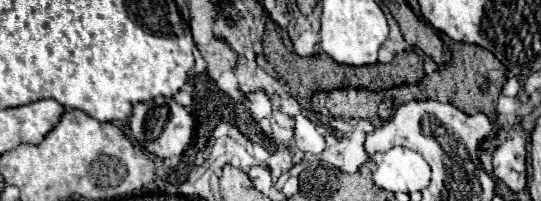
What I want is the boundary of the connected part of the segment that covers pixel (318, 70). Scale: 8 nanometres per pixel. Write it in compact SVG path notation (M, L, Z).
M268 19L265 24L265 33L262 37L263 54L266 55L268 63L272 63L274 71L278 77L284 79L284 83L290 87L292 97L302 105L310 107L310 97L316 91L332 91L332 89L362 88L374 89L392 89L396 85L404 83L418 83L424 77L422 61L414 51L404 51L392 59L392 63L376 63L376 65L362 65L354 67L332 61L328 55L312 55L312 57L300 57L293 51L293 45L286 29L280 28L272 19Z

